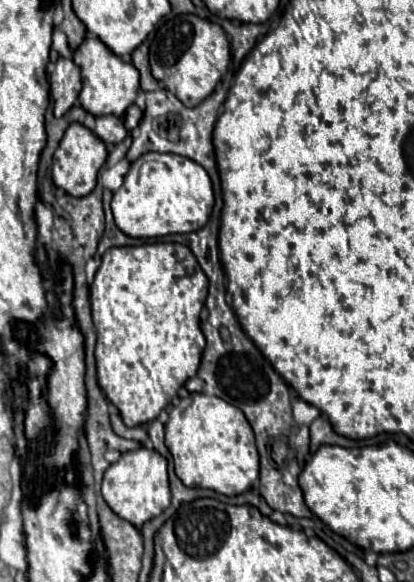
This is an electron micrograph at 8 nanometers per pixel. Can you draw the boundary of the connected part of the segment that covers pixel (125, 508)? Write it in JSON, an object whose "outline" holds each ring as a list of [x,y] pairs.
{"outline":[[[139,447],[135,451],[127,451],[119,457],[119,461],[111,463],[103,477],[103,499],[107,505],[121,517],[131,521],[137,529],[157,517],[161,511],[167,509],[171,501],[169,491],[169,477],[167,477],[167,459],[159,455],[155,449]]]}

